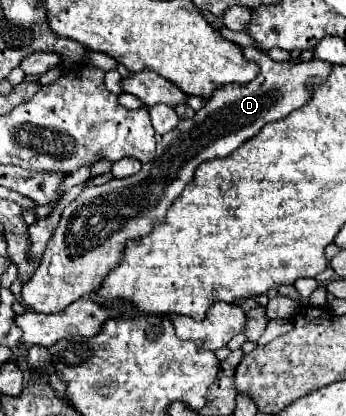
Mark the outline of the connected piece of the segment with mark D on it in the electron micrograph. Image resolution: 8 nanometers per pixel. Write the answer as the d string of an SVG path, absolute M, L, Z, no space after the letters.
M242 47L248 61L260 67L256 79L246 85L224 85L214 91L206 107L194 119L182 119L172 131L162 135L156 157L142 165L140 173L112 179L100 187L86 187L64 211L54 229L42 263L22 287L22 299L38 313L58 313L82 295L96 291L104 277L118 267L128 241L148 235L166 217L172 201L180 197L184 185L194 177L202 161L228 157L244 141L254 137L266 123L284 119L310 99L310 79L326 77L330 63L312 59L308 63L276 63L256 47Z

